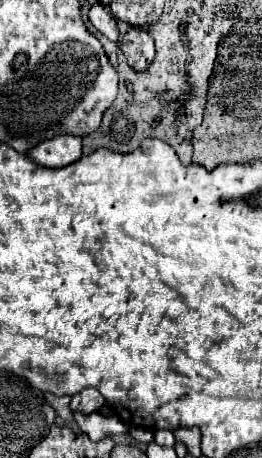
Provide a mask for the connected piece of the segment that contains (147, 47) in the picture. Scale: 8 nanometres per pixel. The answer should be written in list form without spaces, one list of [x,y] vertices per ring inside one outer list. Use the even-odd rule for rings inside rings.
[[[131,26],[131,28],[127,30],[127,34],[121,38],[119,48],[121,48],[121,52],[125,54],[127,62],[133,62],[133,64],[129,64],[129,66],[131,66],[133,70],[141,72],[141,70],[145,70],[147,64],[151,62],[151,46],[153,46],[153,44],[155,44],[155,42],[153,42],[151,34],[149,34],[145,28]],[[135,52],[147,52],[147,54],[145,54],[145,64],[141,64],[143,56],[141,56],[141,54],[135,54]]]

